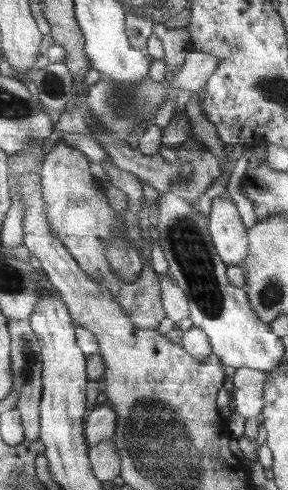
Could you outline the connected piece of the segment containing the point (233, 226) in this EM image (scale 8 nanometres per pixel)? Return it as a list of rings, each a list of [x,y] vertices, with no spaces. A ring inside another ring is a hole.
[[[229,196],[212,200],[209,227],[218,254],[225,263],[241,265],[249,255],[249,230]]]

